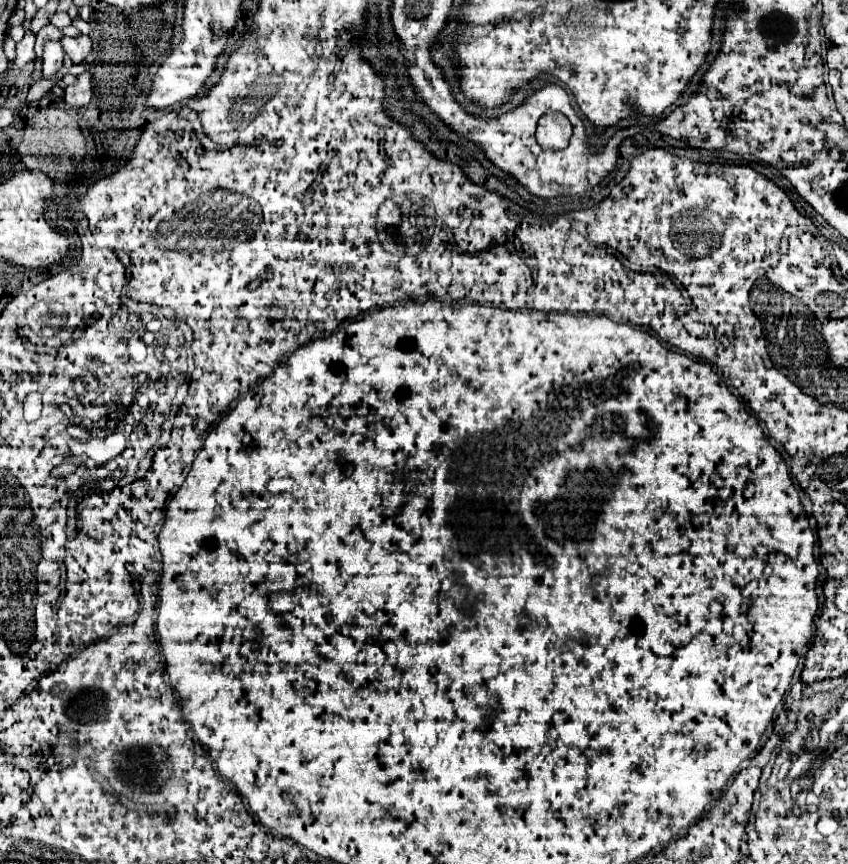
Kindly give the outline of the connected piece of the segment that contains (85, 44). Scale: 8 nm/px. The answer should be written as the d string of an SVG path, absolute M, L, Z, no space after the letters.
M80 35L80 37L64 37L62 39L62 47L64 47L64 51L70 51L70 55L74 55L72 61L78 61L80 63L80 61L84 61L82 51L90 51L90 37L86 37L86 35Z

